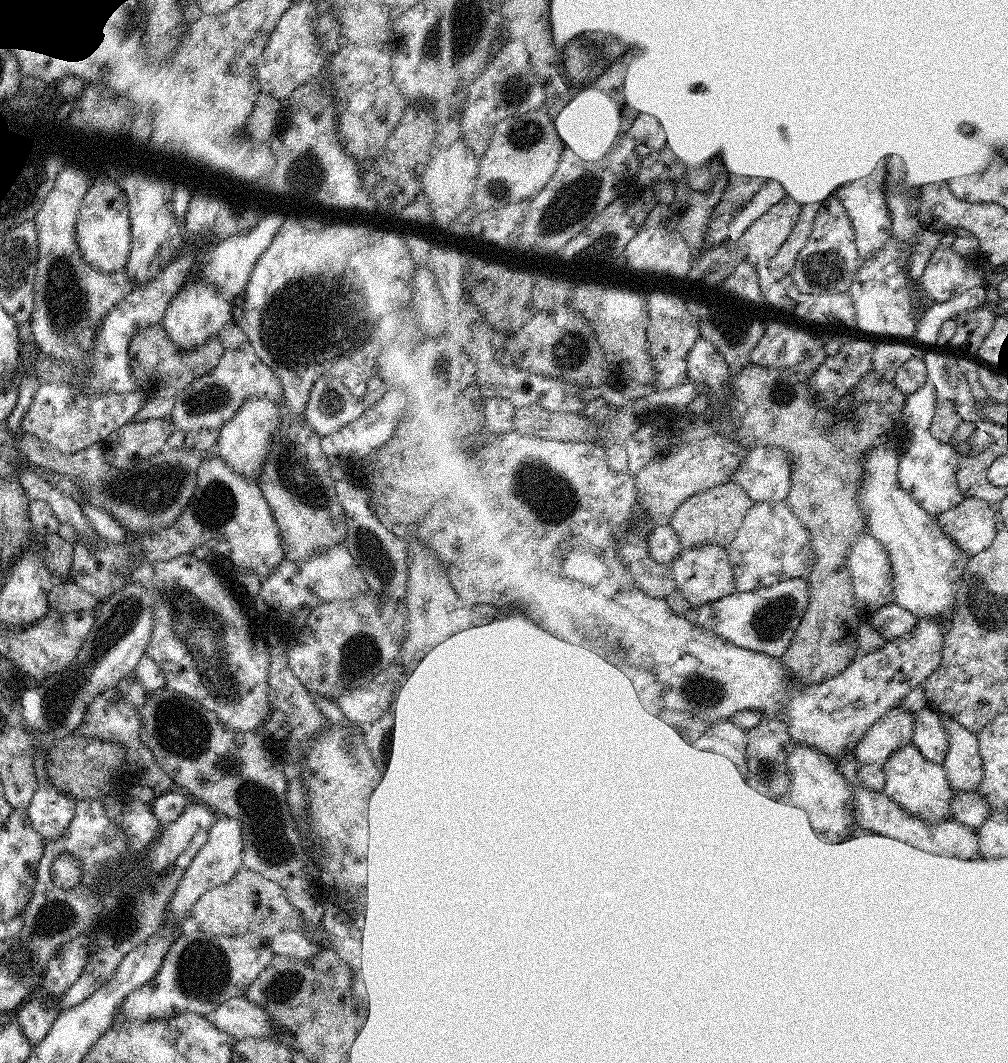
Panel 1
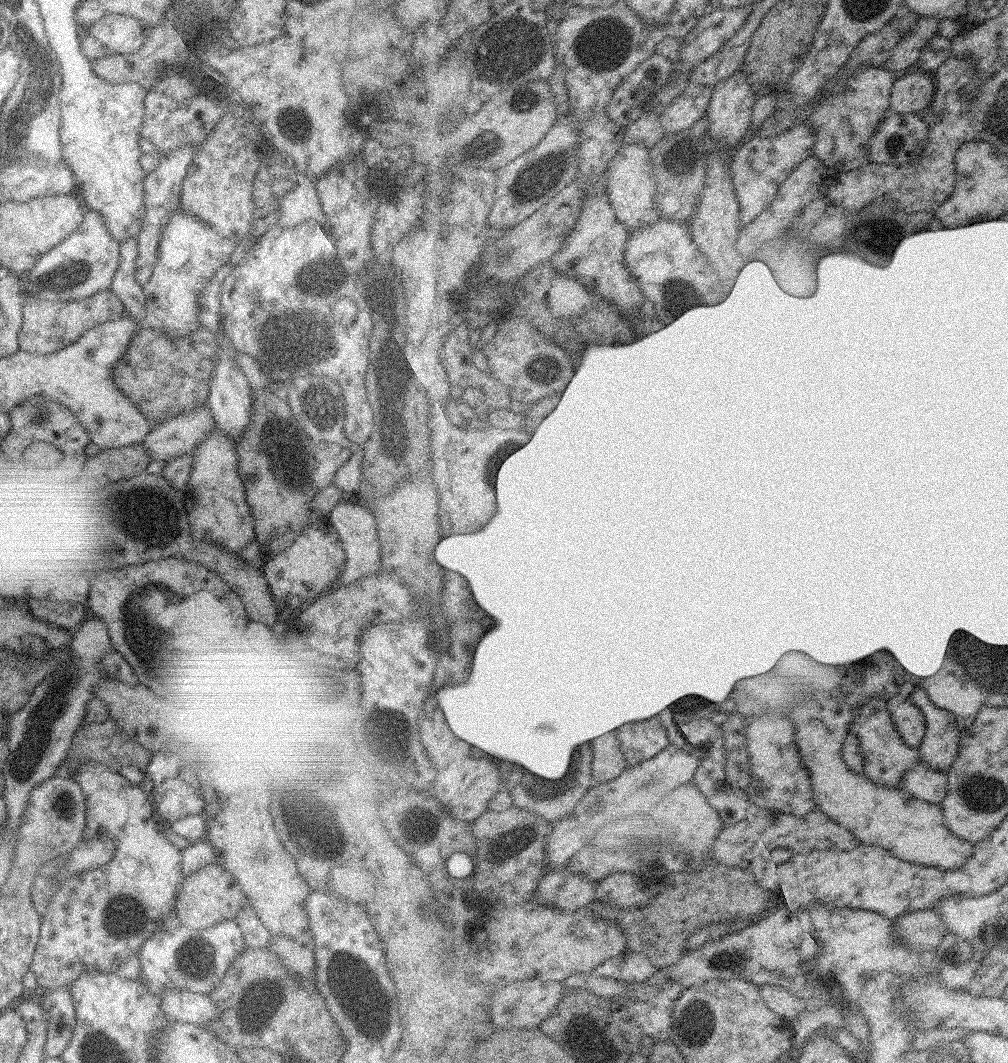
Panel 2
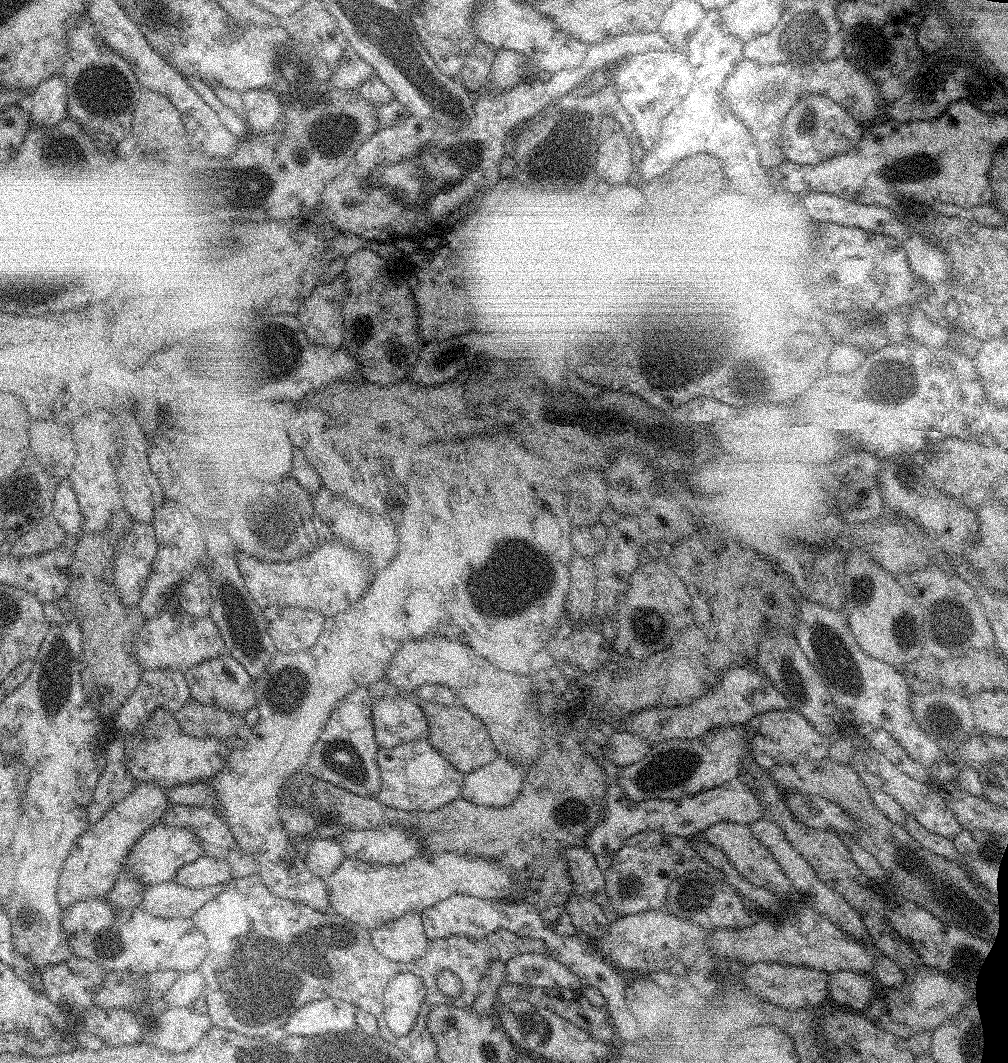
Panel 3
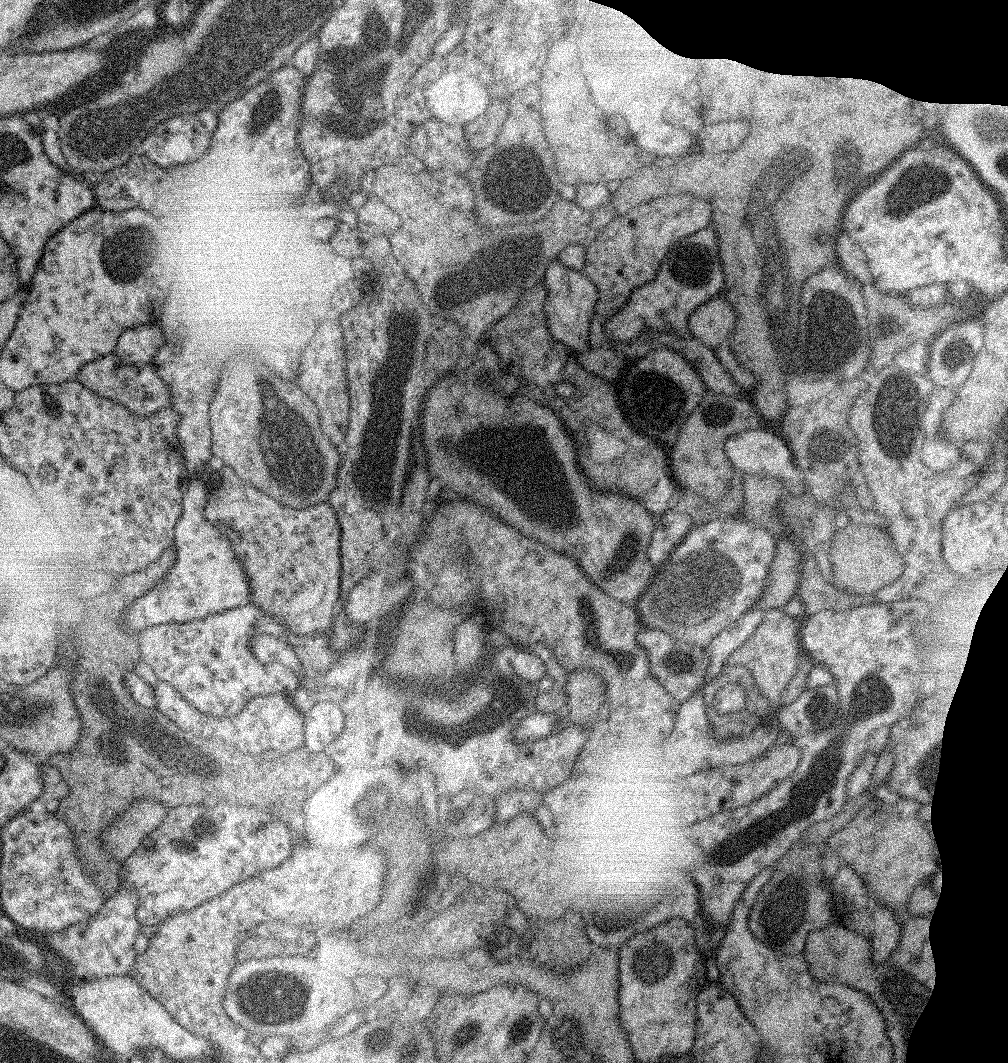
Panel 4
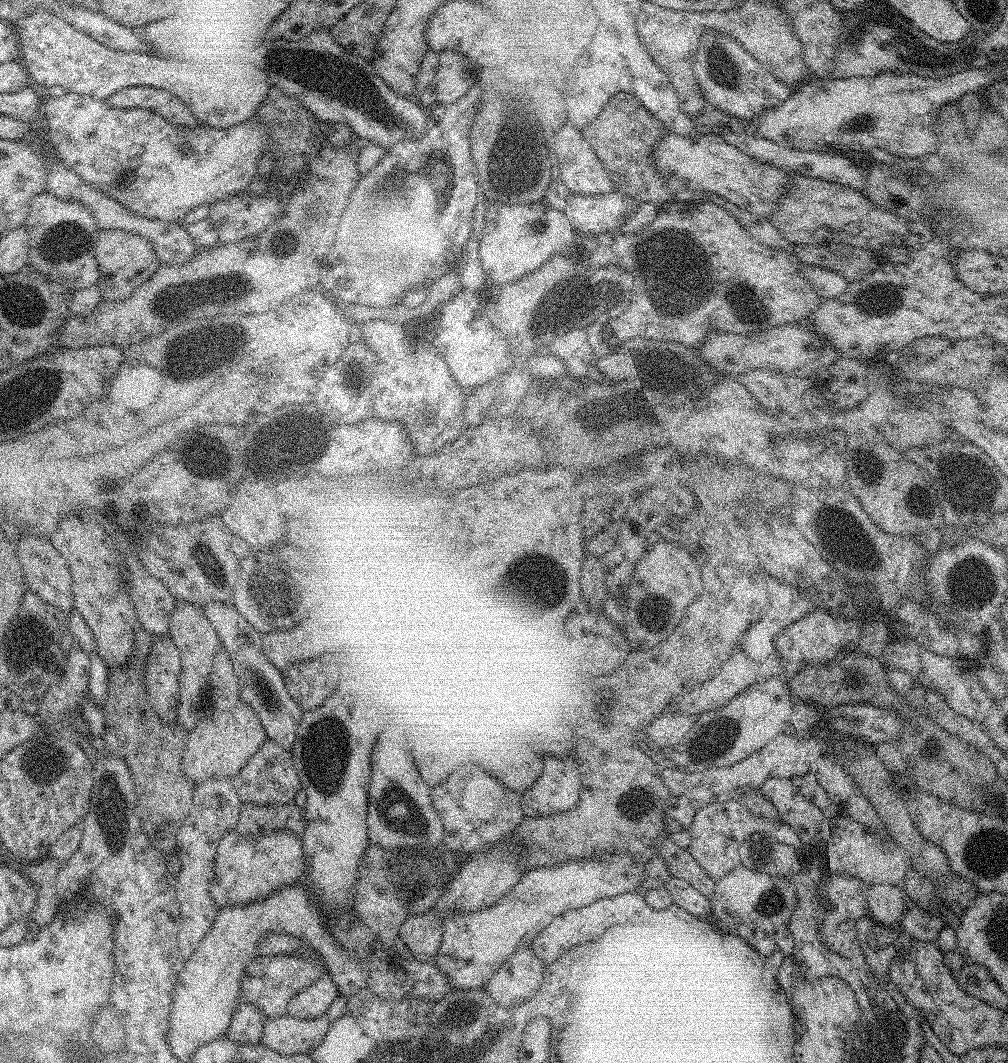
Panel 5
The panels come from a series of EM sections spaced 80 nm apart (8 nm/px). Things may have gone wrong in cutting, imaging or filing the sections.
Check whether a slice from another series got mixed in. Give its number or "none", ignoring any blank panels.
4

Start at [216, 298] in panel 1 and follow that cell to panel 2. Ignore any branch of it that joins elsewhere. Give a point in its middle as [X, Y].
[189, 252]

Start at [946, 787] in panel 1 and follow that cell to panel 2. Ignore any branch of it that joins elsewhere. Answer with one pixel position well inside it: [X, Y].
[888, 758]

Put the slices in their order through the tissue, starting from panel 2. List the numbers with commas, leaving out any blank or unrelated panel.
2, 5, 3, 1

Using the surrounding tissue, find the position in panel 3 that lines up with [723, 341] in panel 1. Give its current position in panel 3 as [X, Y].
[633, 768]

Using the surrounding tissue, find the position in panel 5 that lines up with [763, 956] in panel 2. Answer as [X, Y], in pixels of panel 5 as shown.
[110, 827]

